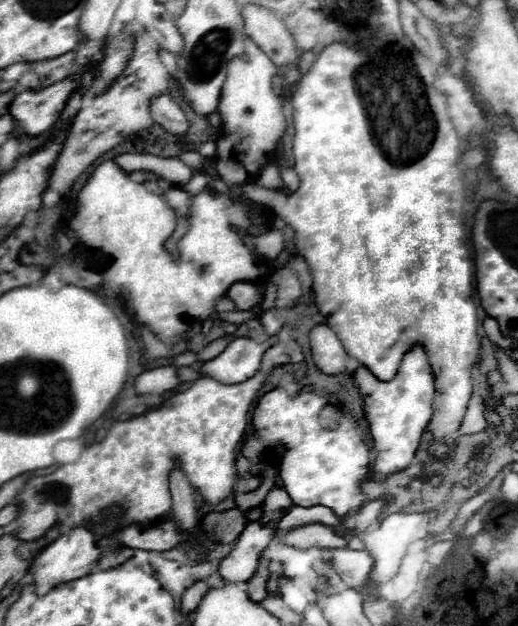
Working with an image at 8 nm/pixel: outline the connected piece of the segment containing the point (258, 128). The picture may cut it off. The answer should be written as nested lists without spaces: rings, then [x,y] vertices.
[[[245,43],[247,59],[233,59],[227,65],[227,79],[221,89],[221,101],[217,111],[223,119],[223,135],[217,139],[215,169],[227,185],[239,187],[249,177],[257,175],[267,163],[267,155],[277,147],[277,141],[285,133],[283,99],[273,89],[273,77],[281,71],[263,55],[253,43]]]

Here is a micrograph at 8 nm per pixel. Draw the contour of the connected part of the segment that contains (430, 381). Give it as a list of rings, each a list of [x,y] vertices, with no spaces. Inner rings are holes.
[[[421,345],[411,347],[403,357],[397,375],[389,381],[375,379],[375,375],[371,375],[371,369],[363,365],[355,369],[353,379],[363,397],[363,411],[365,419],[369,421],[369,433],[375,451],[375,461],[371,465],[369,479],[391,477],[395,473],[405,471],[415,459],[423,433],[427,431],[427,423],[431,423],[433,415],[435,375],[431,371],[431,363],[427,359],[425,349]]]

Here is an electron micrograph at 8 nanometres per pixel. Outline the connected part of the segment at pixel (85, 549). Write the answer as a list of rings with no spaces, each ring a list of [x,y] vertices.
[[[75,527],[67,535],[61,535],[57,541],[53,541],[49,547],[45,547],[37,559],[31,565],[31,571],[35,573],[35,585],[37,593],[45,595],[49,589],[57,587],[59,583],[67,583],[79,577],[85,577],[99,561],[103,549],[97,543],[97,537],[87,527]]]

